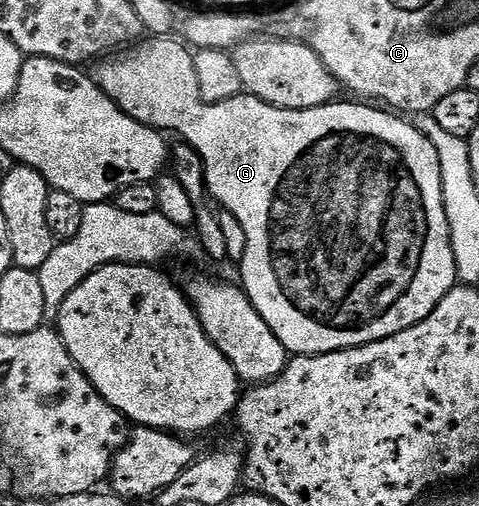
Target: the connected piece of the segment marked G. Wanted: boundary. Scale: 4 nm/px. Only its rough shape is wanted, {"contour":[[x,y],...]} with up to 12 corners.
{"contour":[[182,42],[92,66],[239,219],[293,355],[458,284],[439,155],[369,103],[208,105]]}

